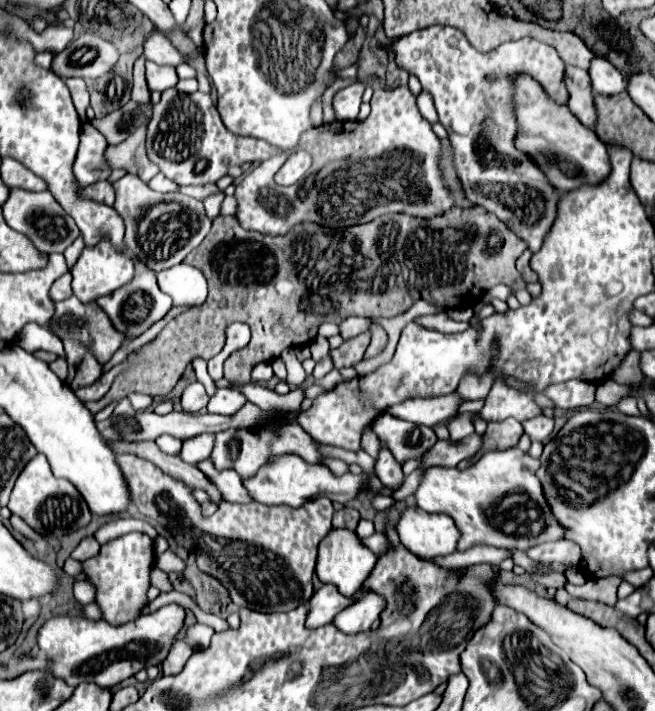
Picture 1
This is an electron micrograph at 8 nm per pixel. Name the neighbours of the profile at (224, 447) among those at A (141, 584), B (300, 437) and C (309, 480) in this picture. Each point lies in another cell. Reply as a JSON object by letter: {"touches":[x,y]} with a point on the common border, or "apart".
{"A":"apart","B":{"touches":[272,440]},"C":{"touches":[258,468]}}

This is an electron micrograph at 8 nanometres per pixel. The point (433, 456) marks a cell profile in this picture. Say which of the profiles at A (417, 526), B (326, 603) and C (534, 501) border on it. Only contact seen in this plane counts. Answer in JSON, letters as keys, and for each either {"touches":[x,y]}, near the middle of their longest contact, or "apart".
{"A":"apart","B":"apart","C":{"touches":[442,466]}}

